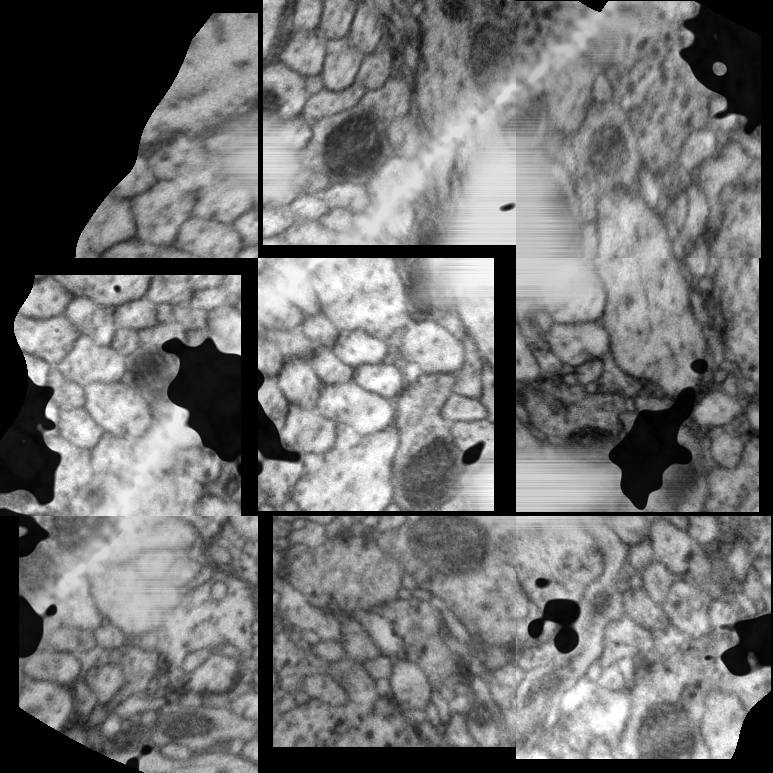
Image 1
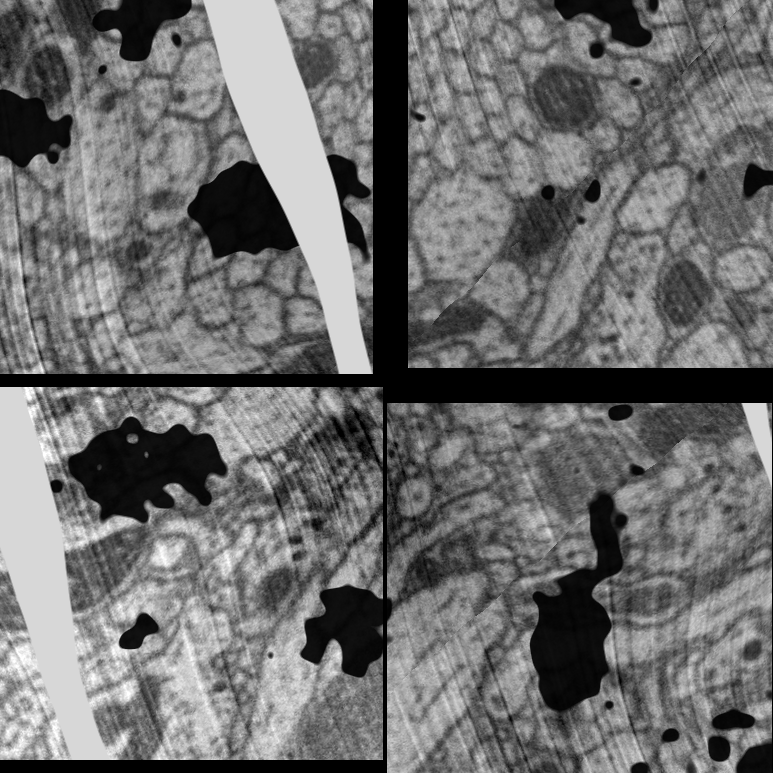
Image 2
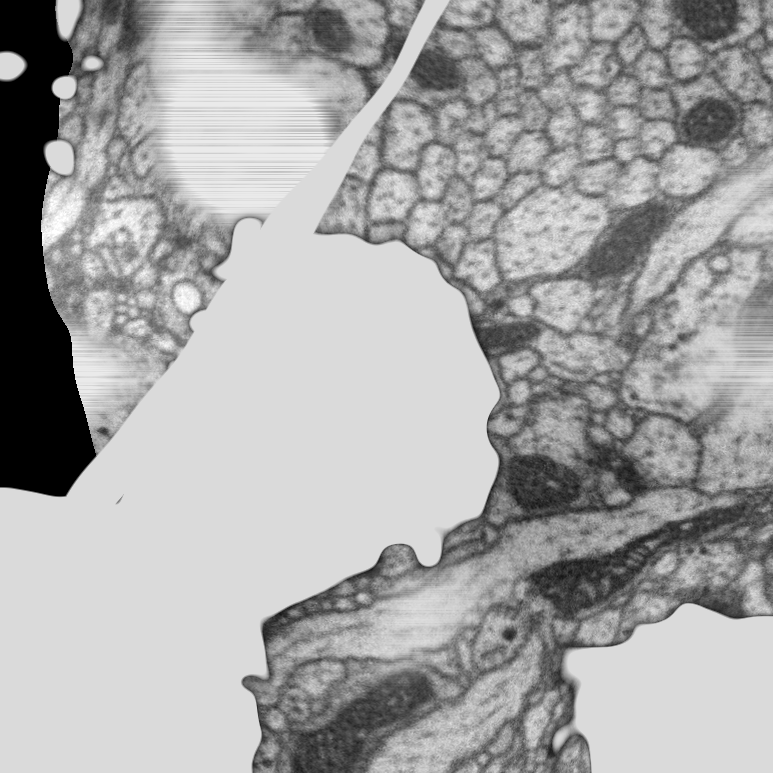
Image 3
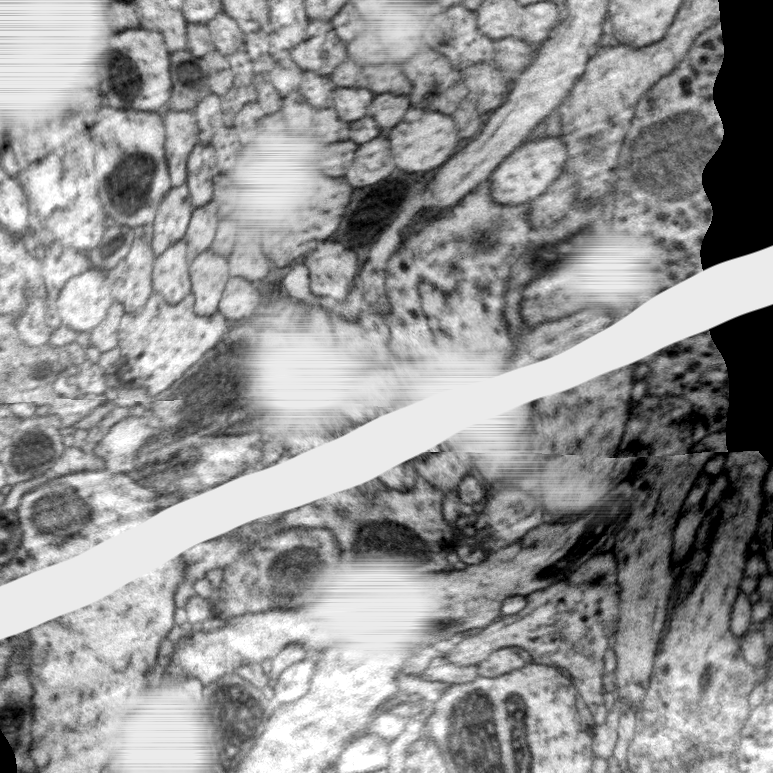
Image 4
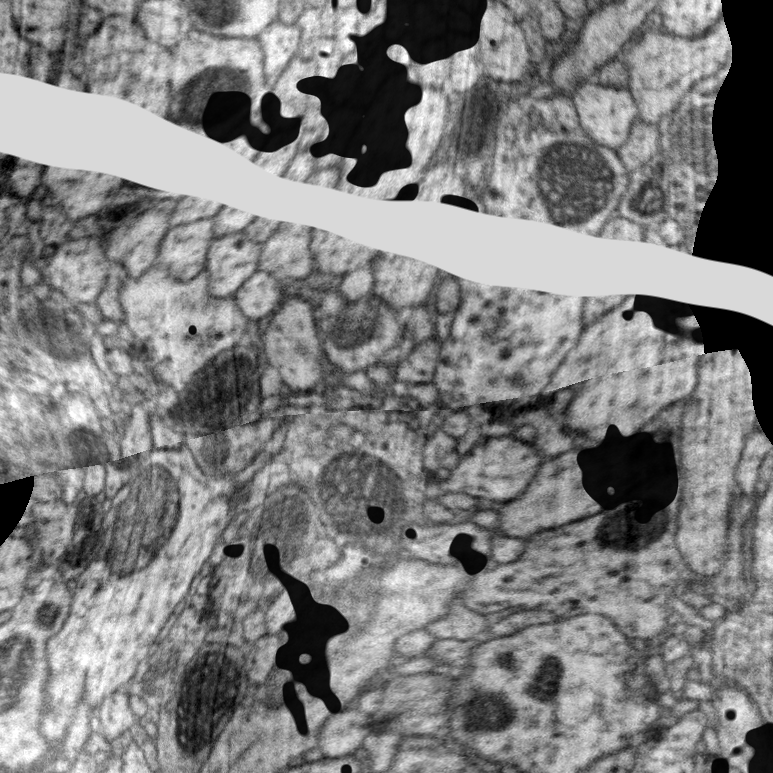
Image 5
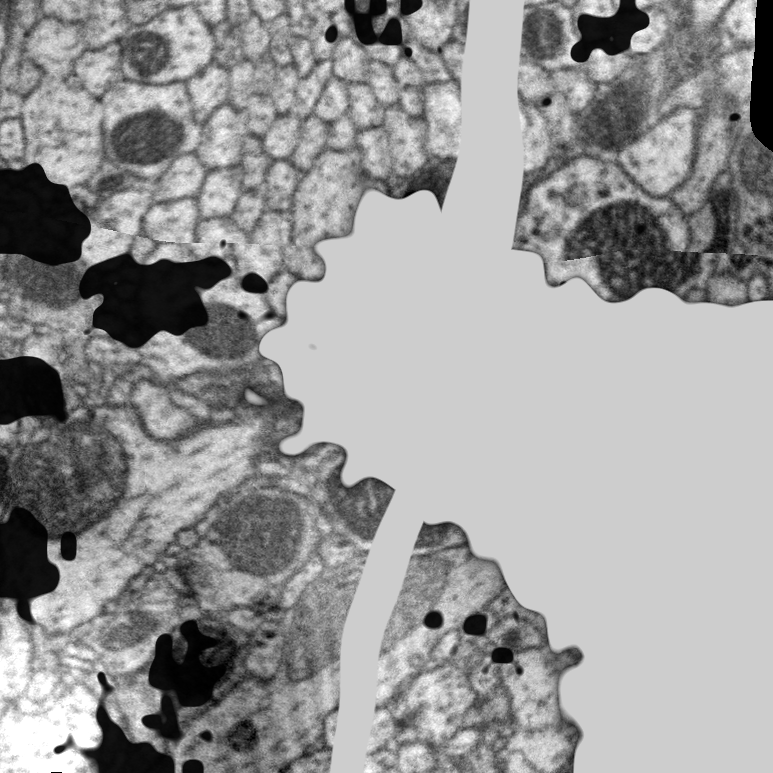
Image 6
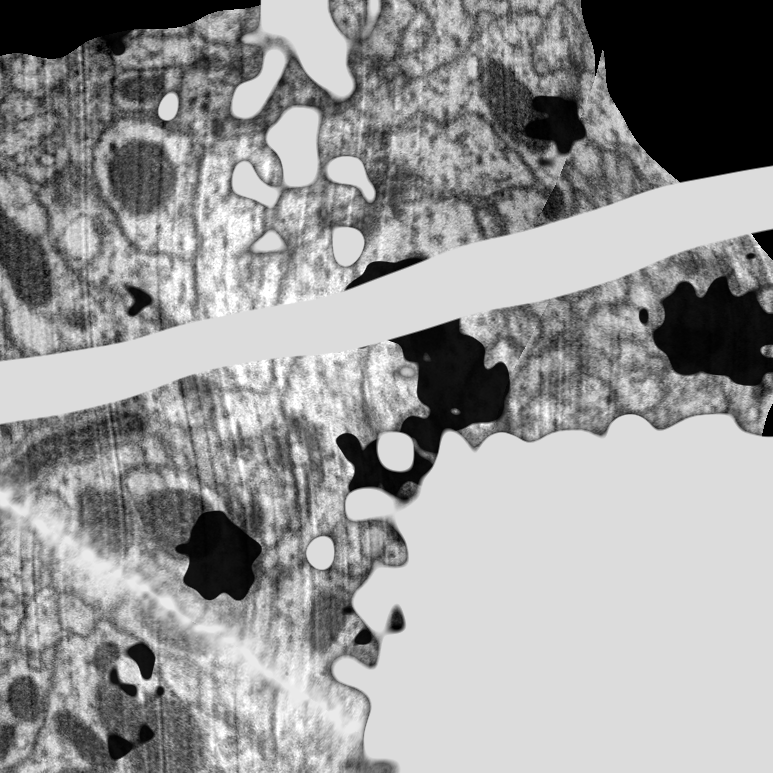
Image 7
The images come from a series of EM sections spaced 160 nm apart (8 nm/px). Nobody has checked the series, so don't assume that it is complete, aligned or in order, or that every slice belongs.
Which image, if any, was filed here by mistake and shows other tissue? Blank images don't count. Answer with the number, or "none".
7

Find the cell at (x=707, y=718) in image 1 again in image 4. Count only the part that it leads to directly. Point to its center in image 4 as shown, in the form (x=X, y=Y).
(x=298, y=741)

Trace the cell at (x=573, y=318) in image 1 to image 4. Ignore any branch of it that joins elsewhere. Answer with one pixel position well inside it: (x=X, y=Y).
(x=441, y=298)

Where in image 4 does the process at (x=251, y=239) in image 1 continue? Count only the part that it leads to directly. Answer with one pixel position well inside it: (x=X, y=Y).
(x=322, y=51)

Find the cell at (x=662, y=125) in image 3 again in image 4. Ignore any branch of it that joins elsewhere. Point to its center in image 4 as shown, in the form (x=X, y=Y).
(x=389, y=108)

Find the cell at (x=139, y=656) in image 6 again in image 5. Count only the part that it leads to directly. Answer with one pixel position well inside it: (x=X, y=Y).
(x=158, y=678)

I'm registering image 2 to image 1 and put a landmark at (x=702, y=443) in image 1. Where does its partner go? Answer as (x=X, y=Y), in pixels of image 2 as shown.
(x=129, y=572)

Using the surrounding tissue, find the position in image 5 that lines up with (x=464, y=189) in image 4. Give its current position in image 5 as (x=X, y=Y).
(x=546, y=128)

